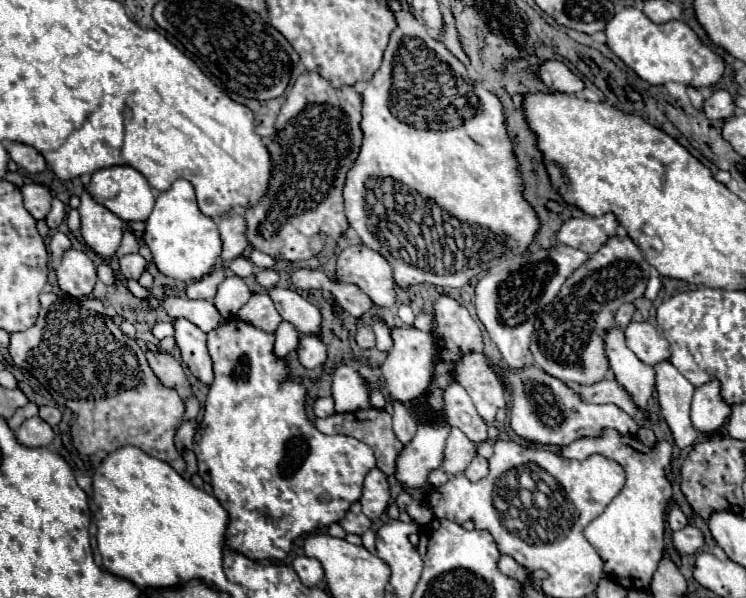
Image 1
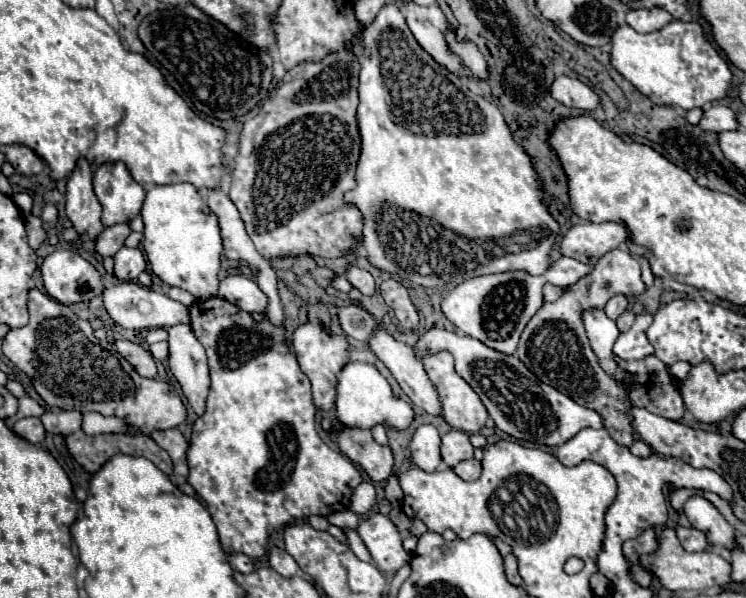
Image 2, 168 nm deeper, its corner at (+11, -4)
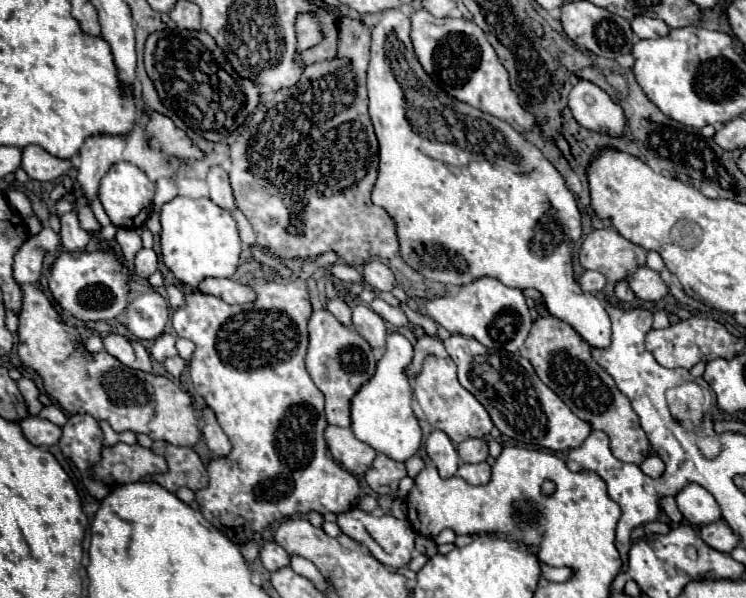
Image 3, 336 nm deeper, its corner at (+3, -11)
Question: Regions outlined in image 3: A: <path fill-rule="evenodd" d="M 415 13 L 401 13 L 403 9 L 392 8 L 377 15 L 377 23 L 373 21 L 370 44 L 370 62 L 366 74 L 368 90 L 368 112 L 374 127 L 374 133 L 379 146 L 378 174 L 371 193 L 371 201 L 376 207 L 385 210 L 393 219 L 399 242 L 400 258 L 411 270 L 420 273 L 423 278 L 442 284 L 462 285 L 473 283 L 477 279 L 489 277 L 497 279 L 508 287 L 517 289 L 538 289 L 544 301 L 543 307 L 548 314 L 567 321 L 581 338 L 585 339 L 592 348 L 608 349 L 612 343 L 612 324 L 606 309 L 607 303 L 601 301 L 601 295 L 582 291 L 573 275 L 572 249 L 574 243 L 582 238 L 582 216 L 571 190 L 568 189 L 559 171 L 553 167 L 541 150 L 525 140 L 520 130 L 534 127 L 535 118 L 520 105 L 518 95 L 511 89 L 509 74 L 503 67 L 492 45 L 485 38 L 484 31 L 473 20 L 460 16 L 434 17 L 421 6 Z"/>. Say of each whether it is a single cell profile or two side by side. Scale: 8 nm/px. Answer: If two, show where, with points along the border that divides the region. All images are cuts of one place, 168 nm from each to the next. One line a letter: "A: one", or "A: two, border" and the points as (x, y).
A: two, border (409, 13), (409, 36), (413, 50), (424, 70), (446, 92), (508, 121), (519, 130)

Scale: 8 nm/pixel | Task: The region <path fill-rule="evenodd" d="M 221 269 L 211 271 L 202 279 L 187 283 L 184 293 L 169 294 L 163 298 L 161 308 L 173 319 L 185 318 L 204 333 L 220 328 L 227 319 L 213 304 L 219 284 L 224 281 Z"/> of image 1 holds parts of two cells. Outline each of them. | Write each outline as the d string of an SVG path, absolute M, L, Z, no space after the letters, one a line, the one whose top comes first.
M221 269L211 271L211 274L203 276L202 279L187 283L183 294L194 300L213 301L219 284L224 281L225 273Z
M183 293L169 294L163 298L161 308L173 319L185 318L198 326L204 333L220 328L227 319L218 312L213 301L194 300Z

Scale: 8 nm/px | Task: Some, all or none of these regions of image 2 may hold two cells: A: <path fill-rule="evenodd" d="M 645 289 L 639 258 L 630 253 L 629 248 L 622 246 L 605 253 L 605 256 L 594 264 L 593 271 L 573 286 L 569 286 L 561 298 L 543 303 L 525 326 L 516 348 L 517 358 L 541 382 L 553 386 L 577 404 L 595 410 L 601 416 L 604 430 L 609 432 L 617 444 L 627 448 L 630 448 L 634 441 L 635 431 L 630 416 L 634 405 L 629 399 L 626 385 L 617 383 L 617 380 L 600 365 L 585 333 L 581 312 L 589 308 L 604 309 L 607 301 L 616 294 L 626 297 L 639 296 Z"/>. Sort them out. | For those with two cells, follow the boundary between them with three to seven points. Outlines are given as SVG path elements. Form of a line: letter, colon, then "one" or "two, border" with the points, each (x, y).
A: one

